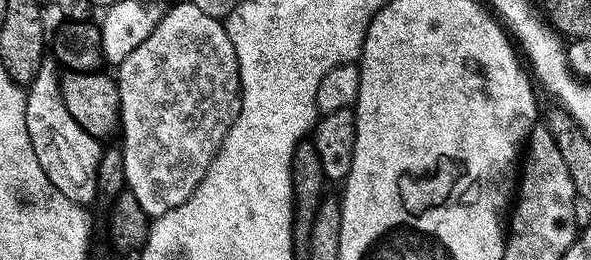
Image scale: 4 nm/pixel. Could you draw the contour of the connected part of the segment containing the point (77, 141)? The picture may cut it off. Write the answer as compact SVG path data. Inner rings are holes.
M44 61L39 66L39 71L26 92L25 125L29 141L33 145L33 153L37 153L37 161L47 175L47 180L61 194L69 197L69 201L91 205L95 203L98 163L102 159L104 148L100 140L85 133L85 129L81 129L81 125L77 125L73 117L69 117L69 109L65 109L61 101L60 78L54 62Z

